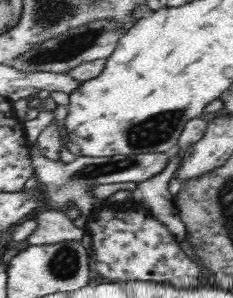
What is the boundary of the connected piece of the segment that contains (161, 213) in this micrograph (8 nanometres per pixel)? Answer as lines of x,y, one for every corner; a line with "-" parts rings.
177,149
171,152
174,154
167,167
147,182
138,182
132,198
149,208
149,212
155,215
155,219
163,222
171,230
175,240
184,245
187,242
186,227
179,217
175,197
168,189
168,184
179,167

